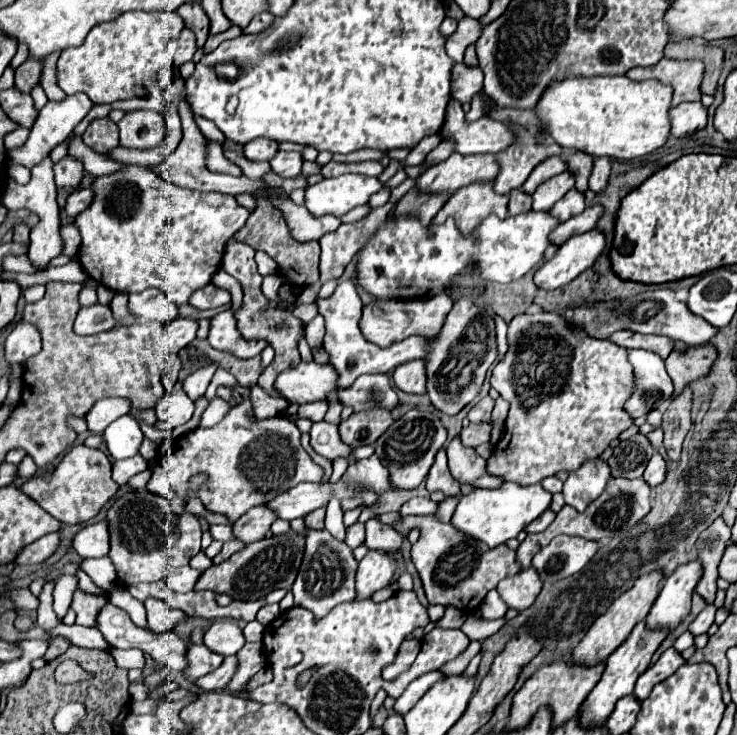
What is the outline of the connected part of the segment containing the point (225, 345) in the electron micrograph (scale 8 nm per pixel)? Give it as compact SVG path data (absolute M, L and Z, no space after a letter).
M220 311L210 319L210 331L208 331L208 343L214 349L224 349L230 351L236 357L248 359L260 355L266 347L268 341L246 341L238 335L236 329L236 319L230 311Z

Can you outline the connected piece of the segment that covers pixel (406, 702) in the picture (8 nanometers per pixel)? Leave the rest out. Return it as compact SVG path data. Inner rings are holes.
M430 671L430 673L424 673L422 677L414 679L414 681L406 687L406 691L402 693L402 697L398 697L398 701L396 701L396 705L394 705L394 711L400 713L400 715L404 715L406 711L410 711L410 707L414 707L414 705L422 699L422 695L424 695L434 683L444 681L444 679L446 679L446 675L444 675L442 671Z

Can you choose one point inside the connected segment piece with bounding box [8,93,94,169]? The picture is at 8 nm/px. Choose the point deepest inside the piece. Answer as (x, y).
(55, 122)

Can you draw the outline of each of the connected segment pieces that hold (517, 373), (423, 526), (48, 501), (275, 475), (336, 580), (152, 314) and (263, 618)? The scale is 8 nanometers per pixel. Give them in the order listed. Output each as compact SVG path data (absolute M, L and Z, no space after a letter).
M522 313L508 323L508 351L494 367L490 385L510 403L510 411L504 441L496 445L496 453L488 459L488 473L518 485L540 483L558 471L578 469L586 459L600 457L622 431L634 425L624 409L636 389L628 349L570 327L570 321L558 313Z
M434 515L428 517L402 517L402 523L394 525L402 535L408 535L412 527L420 527L420 545L412 545L412 561L424 583L428 601L440 605L456 605L462 611L474 611L502 579L516 575L516 553L506 545L488 549L484 543L460 535L452 525L444 525Z
M76 445L60 465L48 477L32 477L22 483L22 491L32 495L32 499L50 515L62 523L84 523L92 519L102 505L116 495L118 483L112 479L112 463L100 449L90 449L86 445Z
M244 399L240 405L236 405L218 425L214 427L198 427L174 441L174 445L168 451L168 441L164 441L158 449L158 459L170 475L172 487L178 495L186 495L188 491L188 479L196 473L206 473L210 475L210 481L198 491L198 497L202 499L204 507L214 513L226 515L230 521L240 519L248 509L268 503L280 493L288 491L290 487L296 487L302 481L320 481L324 477L324 469L316 465L308 453L300 445L300 429L296 427L294 421L290 421L286 415L276 415L270 419L258 419L254 415L254 407L250 399Z
M294 519L290 521L292 529L296 533L302 533L306 537L306 547L304 547L304 559L302 565L298 569L296 581L294 581L294 605L298 607L306 607L310 609L316 619L320 619L322 615L330 613L338 603L344 601L352 601L356 597L356 567L358 561L352 555L352 549L332 537L326 529L312 529L304 525L304 519Z
M150 287L142 293L132 293L128 299L128 309L136 317L158 323L172 323L178 317L178 305L156 287Z
M266 604L262 607L256 616L256 619L265 627L272 624L272 622L281 615L279 605Z

